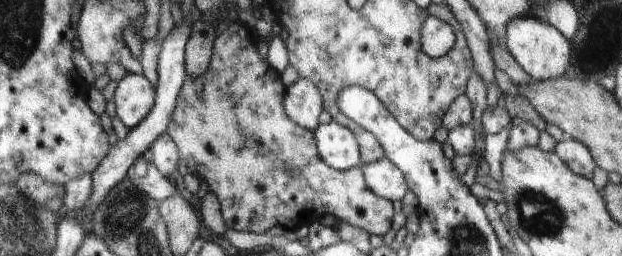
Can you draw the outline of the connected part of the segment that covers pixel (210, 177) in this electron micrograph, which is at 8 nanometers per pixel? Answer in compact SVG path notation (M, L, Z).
M224 19L218 27L215 28L215 32L218 37L214 42L214 50L211 56L211 66L207 71L207 74L196 79L196 77L188 76L180 89L180 94L178 95L176 101L176 108L174 113L172 113L172 119L168 123L168 128L166 129L167 135L174 141L180 157L178 161L178 171L180 175L186 176L187 174L196 175L202 181L208 184L208 187L212 193L216 195L218 203L220 203L220 213L224 223L226 223L227 229L232 228L237 231L250 232L255 234L264 234L269 231L274 226L280 226L285 231L295 231L298 233L303 233L314 222L320 222L325 216L332 215L336 217L340 222L348 223L352 227L358 227L366 233L379 235L384 238L386 233L390 231L392 227L392 218L394 216L393 203L384 199L382 196L375 195L370 188L367 187L367 183L364 180L363 172L361 166L354 167L352 170L346 172L340 172L332 167L328 167L324 161L319 157L319 151L315 143L315 134L310 131L310 129L300 127L298 123L288 116L287 109L284 109L285 99L284 99L284 85L280 81L280 75L266 63L262 61L262 57L258 55L256 47L252 45L250 37L248 37L248 31L246 31L246 26L242 27L240 22L228 21Z

